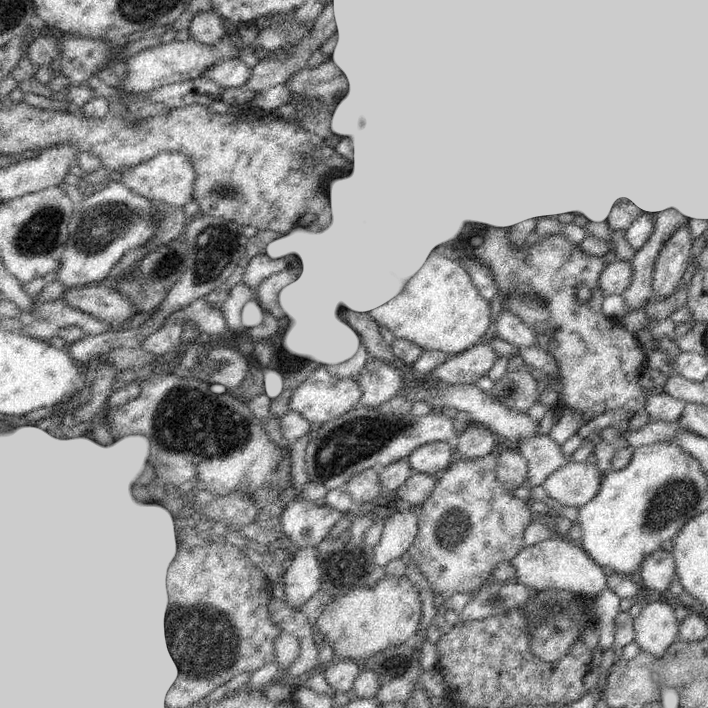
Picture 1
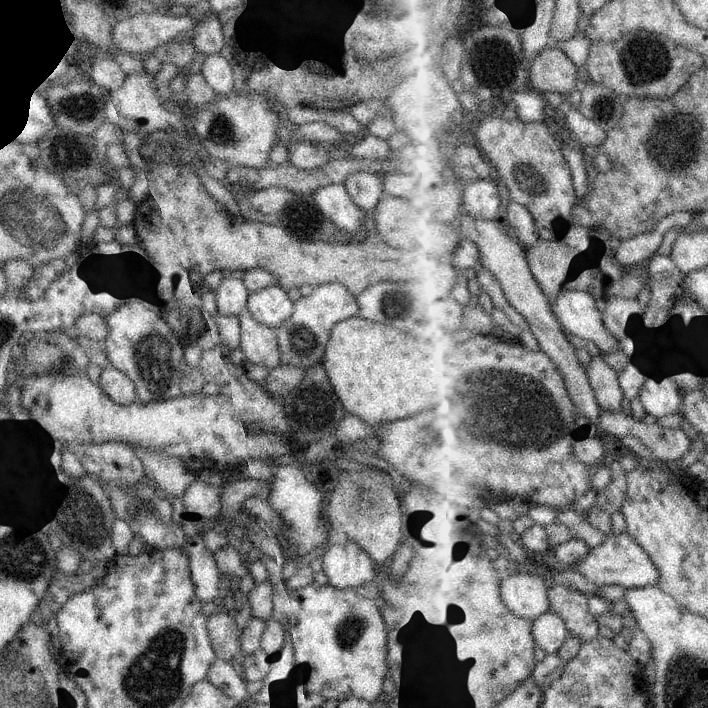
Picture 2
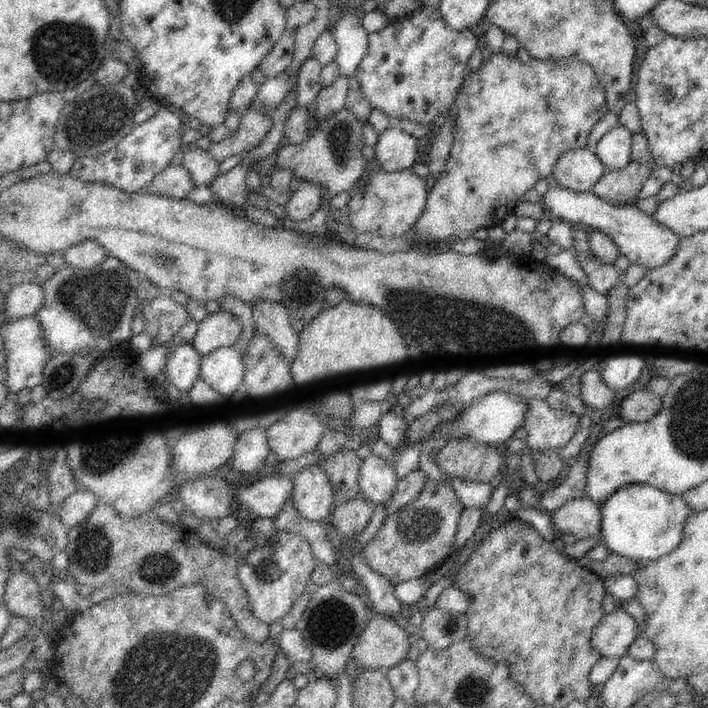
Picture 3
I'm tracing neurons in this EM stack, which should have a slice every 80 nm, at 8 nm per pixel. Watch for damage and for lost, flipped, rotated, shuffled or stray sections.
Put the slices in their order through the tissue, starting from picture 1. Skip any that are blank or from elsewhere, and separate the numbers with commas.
1, 3, 2

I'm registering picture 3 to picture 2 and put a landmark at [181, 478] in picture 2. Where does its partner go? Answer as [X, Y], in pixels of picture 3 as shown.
[178, 190]

